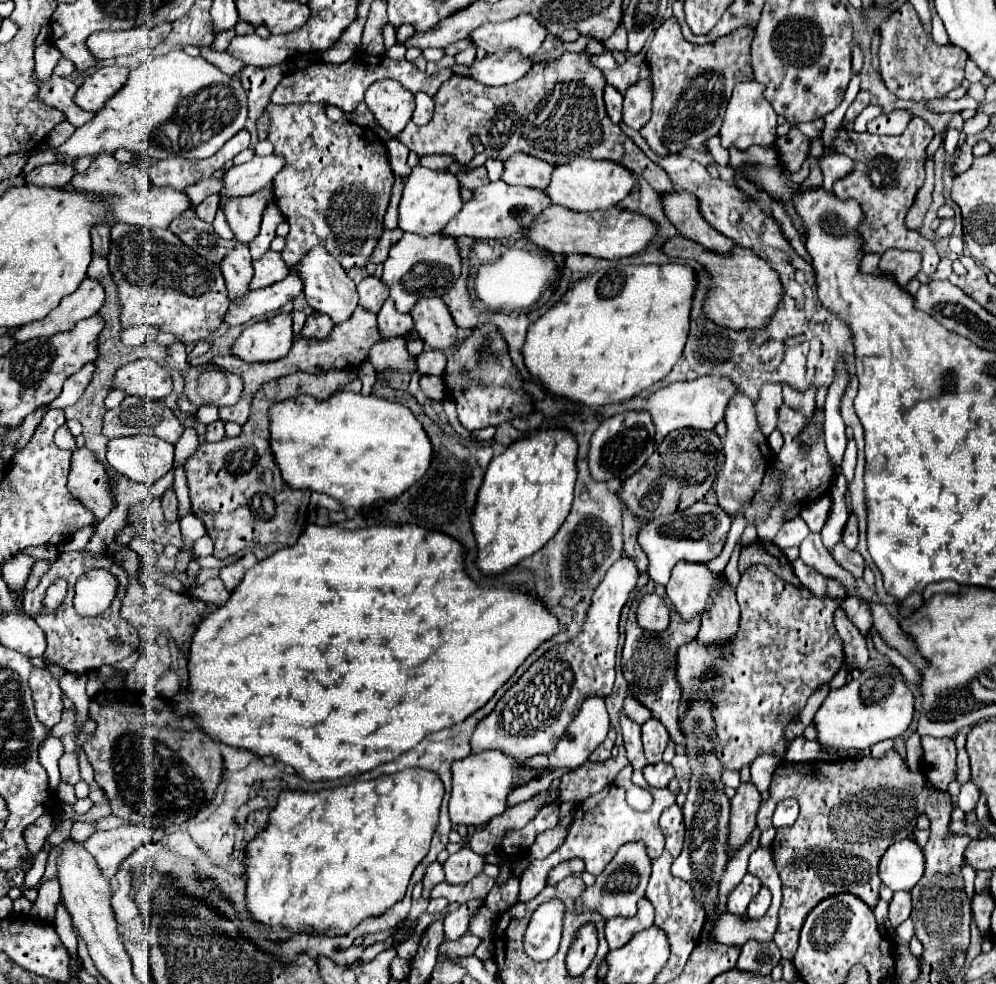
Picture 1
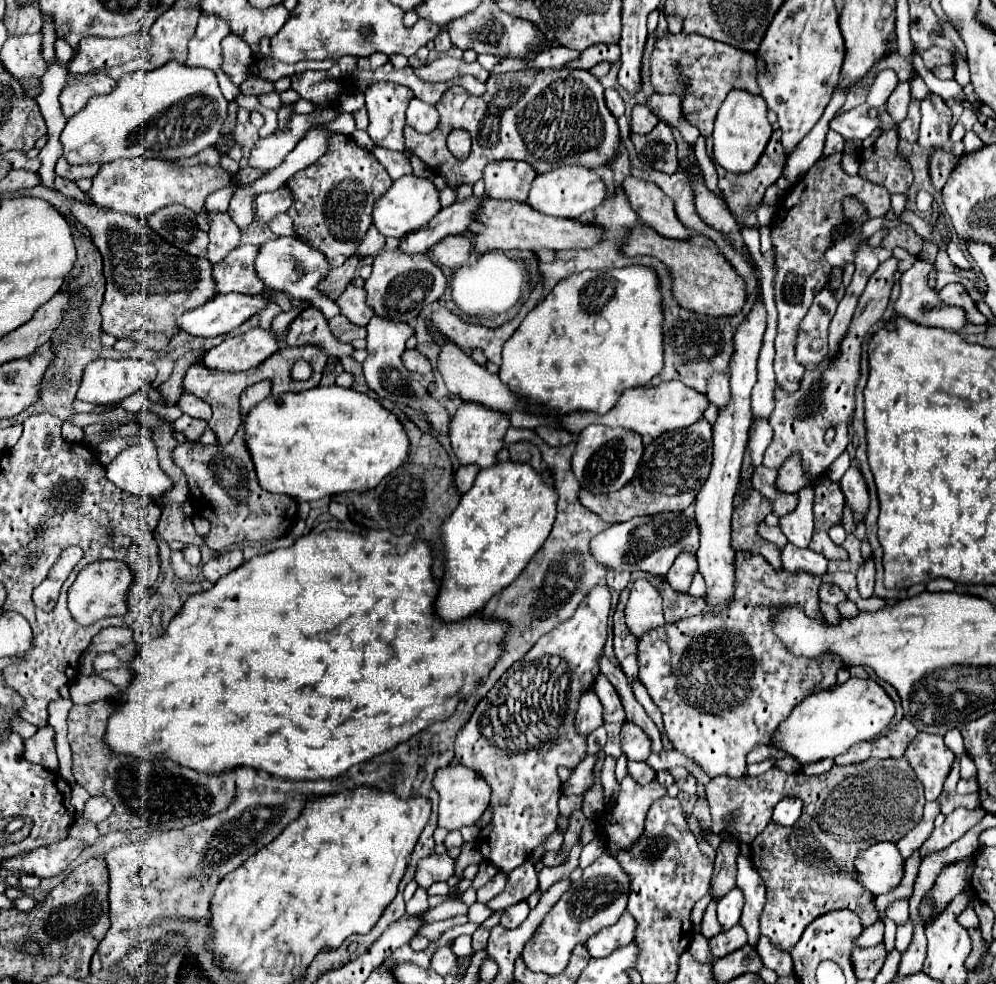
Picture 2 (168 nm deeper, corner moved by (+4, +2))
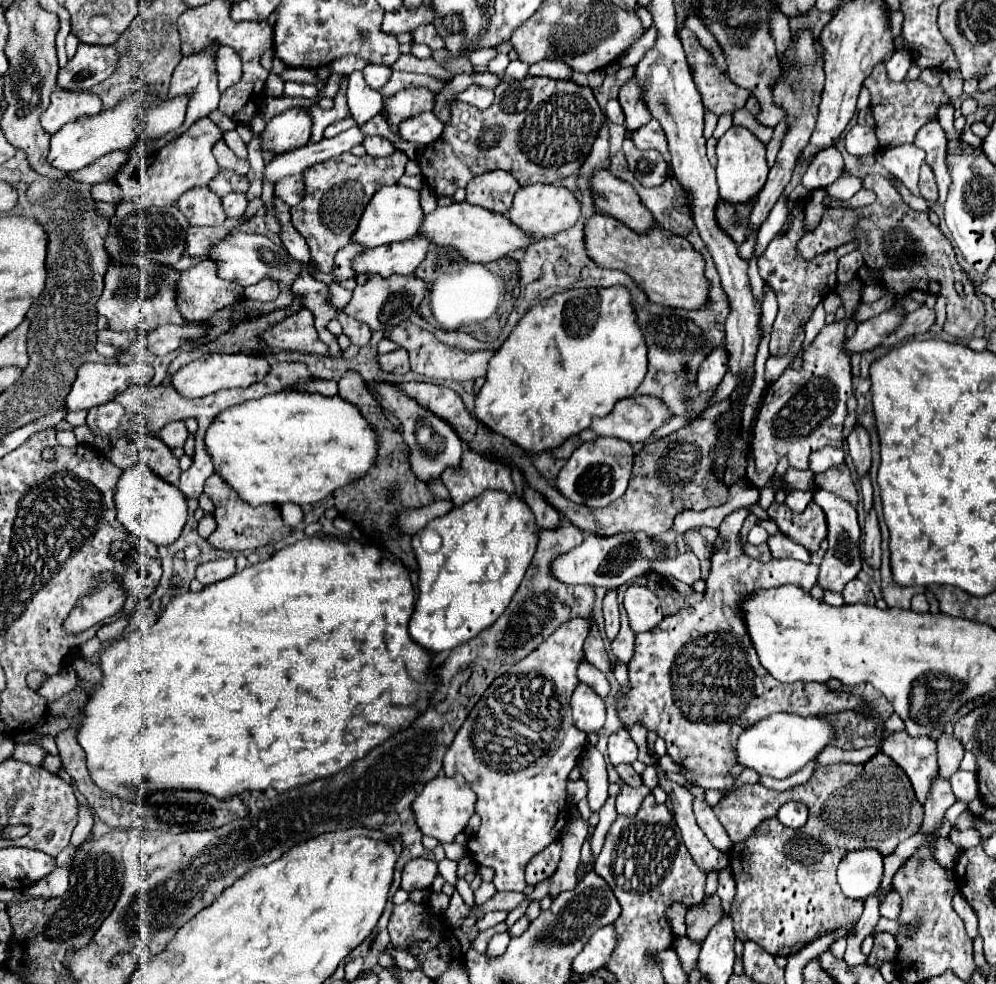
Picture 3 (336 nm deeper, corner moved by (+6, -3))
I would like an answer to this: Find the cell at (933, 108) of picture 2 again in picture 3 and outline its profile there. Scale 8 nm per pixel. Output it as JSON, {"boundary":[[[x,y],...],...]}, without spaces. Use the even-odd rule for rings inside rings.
{"boundary":[[[929,122],[927,126],[923,126],[923,130],[919,130],[915,138],[915,144],[927,152],[927,164],[931,166],[935,180],[937,180],[937,188],[939,188],[937,204],[943,206],[951,178],[947,174],[947,164],[945,164],[947,136],[943,134],[943,128],[939,126],[939,122]]]}

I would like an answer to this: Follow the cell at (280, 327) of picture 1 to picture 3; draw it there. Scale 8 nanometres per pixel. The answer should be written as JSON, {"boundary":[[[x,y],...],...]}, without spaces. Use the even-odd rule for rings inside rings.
{"boundary":[[[205,354],[187,366],[179,368],[173,376],[169,386],[179,392],[183,398],[203,398],[223,388],[247,388],[269,374],[271,366],[265,358],[251,358],[251,354]]]}

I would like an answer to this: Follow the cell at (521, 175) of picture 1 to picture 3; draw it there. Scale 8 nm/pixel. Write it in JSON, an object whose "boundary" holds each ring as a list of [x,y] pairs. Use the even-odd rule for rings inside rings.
{"boundary":[[[495,170],[491,174],[473,178],[467,184],[465,202],[487,208],[497,214],[507,214],[517,190],[519,190],[519,184],[515,182],[515,178],[511,178],[503,170]]]}

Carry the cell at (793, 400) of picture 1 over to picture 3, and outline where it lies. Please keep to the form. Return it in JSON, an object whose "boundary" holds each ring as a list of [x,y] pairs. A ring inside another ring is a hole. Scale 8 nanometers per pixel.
{"boundary":[[[803,212],[793,220],[791,228],[785,234],[779,234],[771,240],[771,244],[767,246],[765,254],[759,258],[759,274],[765,282],[769,282],[777,294],[777,302],[779,302],[779,312],[777,318],[773,322],[773,330],[771,330],[771,342],[769,342],[769,350],[773,356],[783,356],[789,352],[801,352],[801,344],[803,344],[803,332],[801,332],[801,324],[805,320],[811,318],[815,306],[833,292],[833,288],[837,286],[837,258],[835,258],[835,250],[821,254],[815,260],[803,260],[797,254],[797,242],[799,238],[805,234],[803,228]]]}

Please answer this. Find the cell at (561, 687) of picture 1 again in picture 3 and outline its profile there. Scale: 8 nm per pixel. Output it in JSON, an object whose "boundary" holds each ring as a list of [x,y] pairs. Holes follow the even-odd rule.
{"boundary":[[[589,620],[565,622],[555,634],[551,634],[551,638],[543,642],[543,646],[535,648],[527,658],[511,666],[507,674],[495,678],[469,712],[453,744],[443,756],[445,776],[461,774],[477,794],[475,812],[481,816],[481,826],[471,836],[467,850],[477,864],[495,870],[493,884],[497,890],[523,892],[527,886],[525,866],[535,854],[543,852],[551,842],[561,838],[561,832],[569,820],[565,784],[587,742],[587,734],[577,730],[573,724],[569,700],[571,690],[575,690],[579,684],[575,670],[583,658],[583,642],[589,628]]]}

